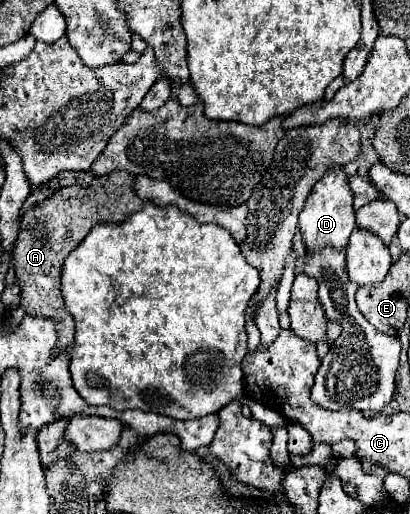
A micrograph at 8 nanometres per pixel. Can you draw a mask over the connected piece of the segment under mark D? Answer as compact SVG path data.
M335 167L327 171L327 175L315 183L313 191L309 193L303 211L299 213L299 229L305 241L305 247L309 251L317 251L325 245L347 249L349 235L355 229L355 209L353 209L353 197L349 187L349 177L343 171L343 167Z

